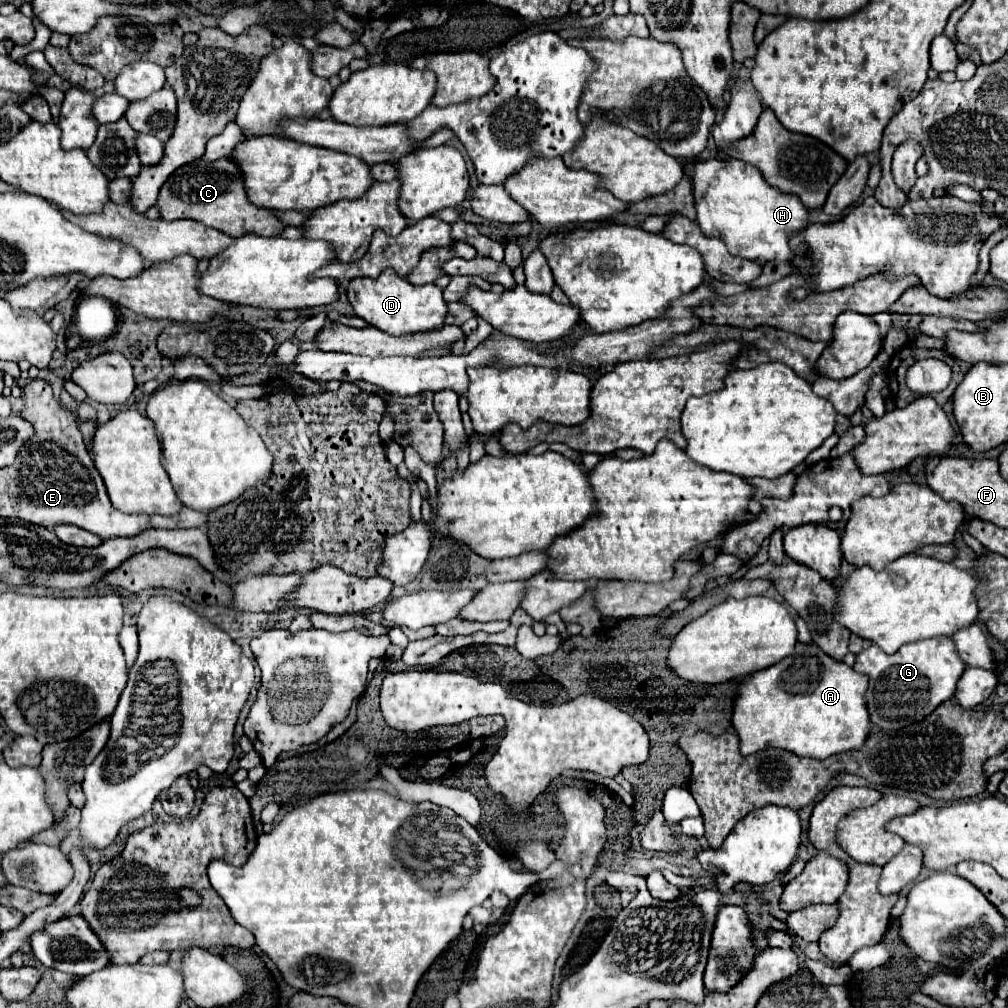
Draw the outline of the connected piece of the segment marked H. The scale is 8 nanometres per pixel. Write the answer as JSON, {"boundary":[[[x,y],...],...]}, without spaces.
{"boundary":[[[715,158],[715,160],[699,160],[699,166],[685,166],[685,172],[695,182],[695,208],[701,230],[707,236],[721,238],[731,254],[739,254],[751,260],[763,260],[761,264],[765,264],[767,260],[785,262],[795,258],[795,254],[799,256],[807,252],[807,244],[791,248],[789,242],[795,234],[803,232],[809,226],[811,210],[807,210],[807,206],[795,194],[785,194],[779,188],[771,186],[755,166],[735,158],[721,158],[721,160]]]}

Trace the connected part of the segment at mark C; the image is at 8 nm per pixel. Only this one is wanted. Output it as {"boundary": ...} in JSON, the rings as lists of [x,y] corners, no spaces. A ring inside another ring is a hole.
{"boundary":[[[199,158],[181,166],[161,186],[157,206],[161,210],[163,220],[177,218],[199,220],[205,226],[223,230],[231,238],[237,238],[239,234],[245,232],[255,232],[261,236],[279,236],[285,228],[285,224],[273,214],[273,210],[259,208],[247,198],[243,172],[233,158],[221,158],[215,162]]]}

